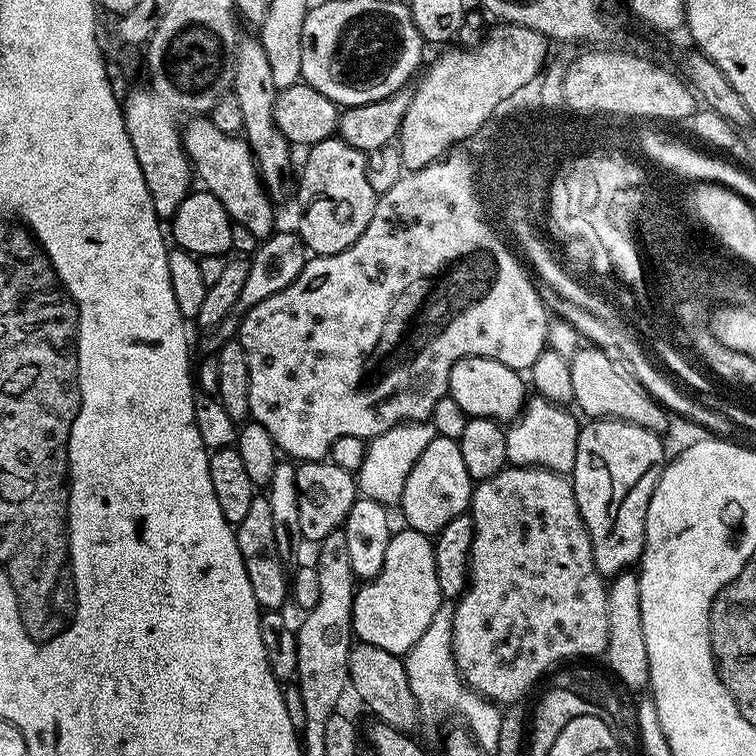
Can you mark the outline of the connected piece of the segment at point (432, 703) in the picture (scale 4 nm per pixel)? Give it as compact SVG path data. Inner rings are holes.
M441 599L430 626L418 642L403 657L406 678L410 678L410 690L414 690L416 706L421 717L440 720L451 712L457 712L463 723L472 731L474 738L489 754L495 753L498 746L498 733L502 731L502 712L493 701L484 699L465 683L452 653L452 623L455 603L451 599Z

